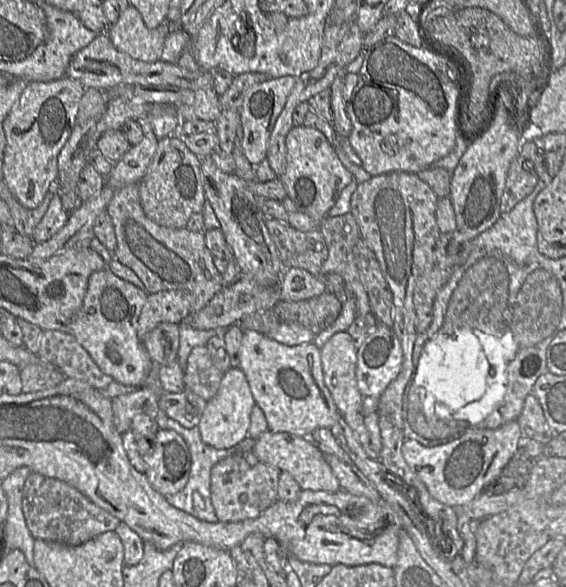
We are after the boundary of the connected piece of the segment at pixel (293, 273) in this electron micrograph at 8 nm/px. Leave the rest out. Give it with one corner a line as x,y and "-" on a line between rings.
300,268
284,270
281,277
280,300
306,300
324,292
326,292
326,286
307,270

